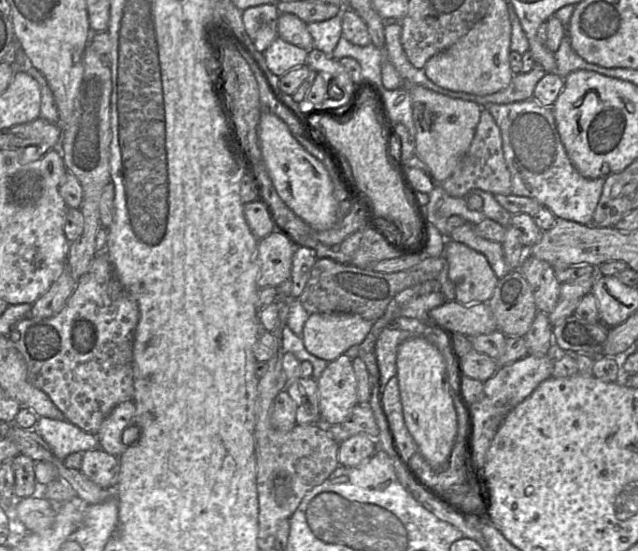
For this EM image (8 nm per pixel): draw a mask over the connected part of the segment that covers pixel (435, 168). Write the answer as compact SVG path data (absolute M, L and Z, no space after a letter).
M388 60L382 65L382 82L386 89L408 91L416 127L415 155L428 166L435 181L442 183L453 173L468 151L480 120L482 107L475 102L452 98L406 81Z

